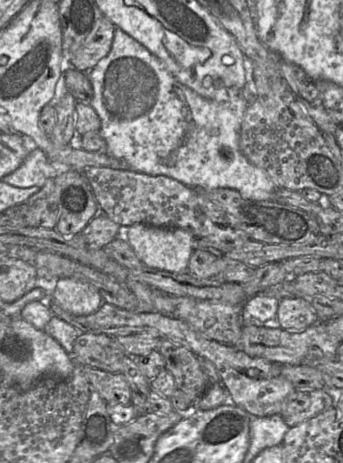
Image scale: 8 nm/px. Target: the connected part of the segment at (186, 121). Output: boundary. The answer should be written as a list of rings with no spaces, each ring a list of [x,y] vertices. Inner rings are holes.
[[[118,27],[115,28],[113,42],[109,53],[102,58],[95,65],[95,67],[88,71],[87,76],[93,89],[93,96],[89,102],[89,105],[94,108],[100,118],[101,126],[98,132],[106,142],[106,152],[111,154],[116,159],[125,162],[129,166],[130,170],[152,176],[164,175],[175,179],[193,189],[207,190],[216,188],[230,188],[238,191],[245,199],[253,201],[273,200],[274,193],[278,187],[274,184],[266,171],[249,162],[240,150],[240,128],[246,109],[250,103],[250,101],[243,96],[243,90],[239,92],[238,95],[229,95],[229,98],[224,100],[216,100],[197,94],[195,91],[179,82],[169,71],[163,61],[152,54],[146,47],[135,40],[132,36]]]

